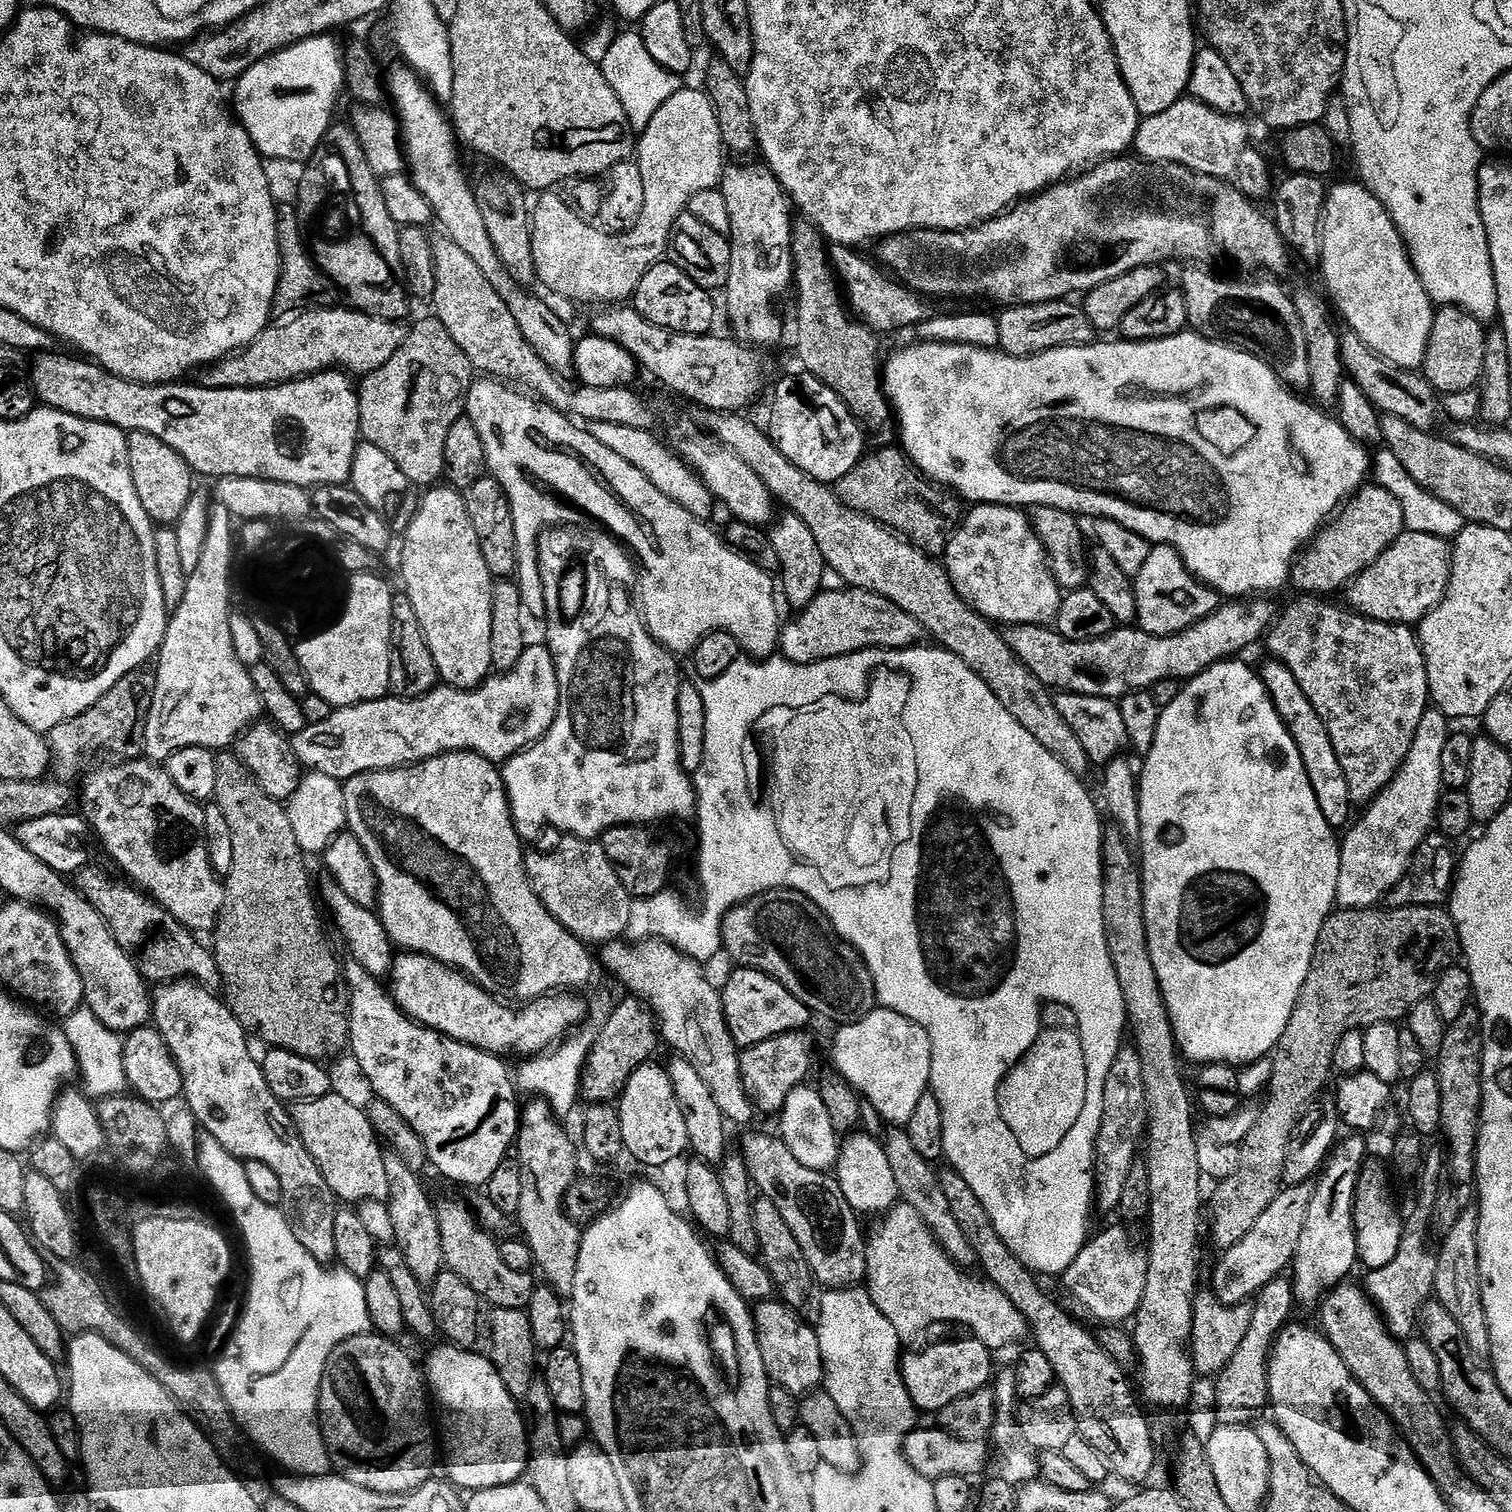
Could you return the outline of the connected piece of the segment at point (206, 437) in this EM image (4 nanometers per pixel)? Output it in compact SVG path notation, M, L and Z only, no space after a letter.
M59 350L41 351L36 361L32 364L30 379L32 388L36 391L37 401L43 407L53 408L59 412L65 412L71 416L77 416L83 420L97 420L103 424L113 424L115 428L123 428L125 433L145 432L154 434L154 438L162 438L166 446L178 450L182 454L184 461L192 467L193 473L197 477L214 476L245 476L252 479L266 479L274 482L292 483L297 490L315 490L323 484L347 485L352 479L352 467L356 450L361 443L360 434L360 398L357 385L351 375L340 370L329 370L327 372L317 372L314 376L306 376L299 380L290 380L287 384L277 384L266 388L231 388L230 390L214 390L213 388L201 388L199 383L192 384L144 384L145 382L133 382L123 380L113 372L107 372L105 368L88 358L76 356L63 356Z

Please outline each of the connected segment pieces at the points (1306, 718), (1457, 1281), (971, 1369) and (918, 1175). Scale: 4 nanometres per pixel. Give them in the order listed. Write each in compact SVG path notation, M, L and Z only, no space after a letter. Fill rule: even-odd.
M1292 686L1292 689L1275 689L1272 692L1272 700L1276 703L1276 708L1281 718L1284 719L1288 732L1296 739L1300 757L1306 766L1308 777L1314 786L1314 794L1318 798L1318 804L1322 806L1326 822L1331 824L1333 829L1340 830L1340 827L1343 829L1349 823L1348 815L1352 812L1351 796L1354 796L1354 789L1348 785L1342 762L1328 733L1328 725L1316 712L1314 706L1309 703L1306 694L1299 686Z
M1469 1210L1460 1215L1458 1222L1454 1222L1450 1234L1443 1237L1444 1249L1439 1249L1438 1252L1438 1274L1434 1296L1446 1306L1446 1310L1450 1310L1450 1314L1454 1314L1454 1322L1462 1326L1466 1342L1470 1342L1470 1350L1474 1350L1481 1358L1488 1358L1492 1354L1492 1343L1480 1285L1479 1229L1479 1215Z
M975 1338L952 1340L949 1344L936 1344L925 1352L916 1352L913 1356L905 1355L902 1360L904 1381L912 1403L921 1413L940 1412L951 1404L959 1402L963 1396L972 1396L984 1387L991 1385L993 1353L986 1345Z
M890 1128L885 1136L882 1136L884 1149L887 1150L887 1157L890 1166L893 1167L894 1180L898 1185L899 1197L905 1204L913 1206L914 1210L932 1230L933 1237L943 1246L945 1252L951 1257L954 1264L962 1268L970 1268L977 1263L976 1249L967 1240L961 1224L956 1220L948 1198L943 1192L943 1186L939 1171L935 1171L935 1165L922 1157L922 1154L915 1149L909 1131L904 1128Z

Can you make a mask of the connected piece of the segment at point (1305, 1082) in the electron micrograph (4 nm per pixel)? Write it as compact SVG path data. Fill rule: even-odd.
M1410 906L1409 908L1393 908L1391 910L1383 910L1384 912L1380 912L1381 909L1379 907L1374 907L1374 908L1345 908L1343 910L1336 910L1333 911L1332 915L1329 916L1328 921L1324 923L1324 929L1322 930L1322 934L1320 935L1320 945L1316 947L1316 956L1312 959L1312 969L1310 970L1310 974L1306 978L1306 982L1302 986L1302 990L1300 991L1300 997L1298 998L1298 1002L1296 1003L1296 1009L1294 1010L1294 1014L1290 1018L1290 1022L1286 1026L1286 1030L1282 1034L1282 1038L1279 1040L1278 1043L1276 1043L1276 1047L1274 1051L1271 1053L1270 1060L1273 1060L1276 1065L1272 1063L1271 1068L1270 1068L1270 1093L1272 1092L1272 1097L1269 1098L1268 1102L1265 1104L1264 1108L1261 1107L1259 1109L1259 1114L1260 1118L1256 1125L1254 1126L1254 1130L1250 1130L1250 1134L1248 1137L1245 1138L1244 1143L1242 1145L1242 1150L1241 1150L1241 1166L1236 1174L1234 1174L1232 1177L1228 1177L1225 1180L1219 1181L1218 1187L1220 1188L1216 1192L1216 1197L1213 1198L1213 1200L1210 1200L1210 1208L1212 1204L1212 1212L1216 1217L1213 1218L1212 1220L1212 1240L1214 1243L1217 1244L1218 1247L1220 1247L1220 1250L1227 1250L1229 1248L1232 1248L1235 1246L1236 1243L1242 1242L1242 1238L1246 1237L1246 1234L1250 1233L1250 1230L1253 1230L1254 1224L1258 1222L1258 1220L1261 1218L1262 1214L1265 1214L1267 1207L1270 1206L1272 1202L1276 1198L1278 1198L1280 1191L1282 1189L1282 1185L1284 1184L1284 1171L1286 1170L1286 1154L1290 1150L1290 1146L1292 1145L1292 1138L1293 1136L1296 1135L1296 1129L1299 1128L1300 1126L1300 1121L1304 1119L1304 1114L1305 1112L1308 1111L1310 1105L1325 1091L1324 1088L1324 1083L1327 1082L1328 1080L1328 1075L1331 1073L1333 1074L1334 1072L1334 1067L1333 1064L1335 1062L1335 1051L1338 1048L1338 1042L1342 1041L1342 1036L1344 1032L1350 1031L1352 1029L1363 1029L1365 1026L1369 1024L1377 1024L1378 1022L1382 1022L1383 1020L1387 1020L1389 1022L1395 1021L1397 1018L1396 1016L1396 1004L1405 1004L1405 1006L1411 1006L1413 1004L1416 1004L1420 1000L1427 1000L1429 997L1435 993L1436 990L1436 981L1440 979L1440 974L1441 971L1447 967L1449 967L1450 962L1455 961L1452 960L1455 958L1455 956L1458 956L1458 937L1456 935L1456 924L1452 920L1452 914L1451 911L1445 910L1443 907L1437 906L1434 908L1431 908L1430 906ZM1364 980L1372 980L1372 1000L1367 1000L1366 997L1364 997Z

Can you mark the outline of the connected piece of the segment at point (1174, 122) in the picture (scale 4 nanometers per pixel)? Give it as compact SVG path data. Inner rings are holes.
M1181 98L1174 106L1170 106L1168 112L1145 119L1136 132L1136 140L1144 147L1142 156L1145 161L1167 162L1205 176L1232 178L1236 174L1238 158L1246 147L1245 141L1240 139L1247 132L1247 126L1239 119L1232 123L1232 128L1228 128L1228 124L1224 124L1224 115L1220 112L1208 116L1208 112L1192 108L1191 98ZM1200 120L1208 120L1208 124L1200 124Z

